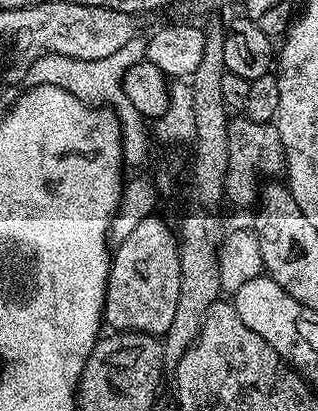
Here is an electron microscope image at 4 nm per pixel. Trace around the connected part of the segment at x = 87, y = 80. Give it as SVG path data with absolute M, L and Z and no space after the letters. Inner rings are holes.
M138 38L129 43L128 48L119 50L107 58L98 60L80 60L67 58L63 54L46 52L25 71L24 83L30 88L35 86L59 86L87 106L109 106L112 100L121 100L121 77L133 64L138 63L145 55L146 41Z

